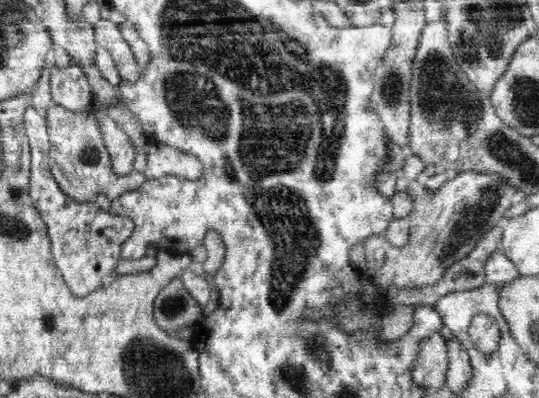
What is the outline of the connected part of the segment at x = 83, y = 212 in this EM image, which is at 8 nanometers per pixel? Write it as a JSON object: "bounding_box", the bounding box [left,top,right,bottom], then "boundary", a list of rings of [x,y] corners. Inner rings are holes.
{"bounding_box":[24,105,135,297],"boundary":[[[29,105],[24,113],[24,125],[31,148],[30,196],[47,224],[53,261],[75,296],[83,297],[100,291],[117,278],[115,267],[122,260],[121,245],[133,235],[135,222],[129,217],[111,214],[93,202],[75,201],[63,193],[50,168],[46,117],[43,112],[39,114],[39,110]]]}

